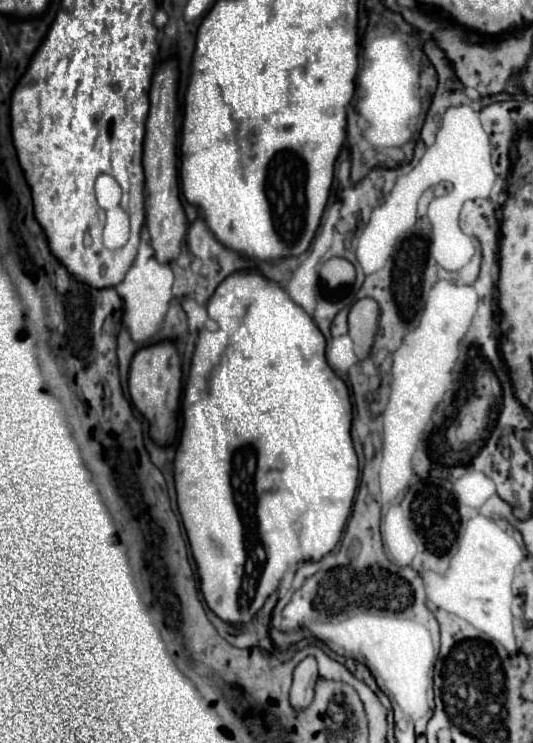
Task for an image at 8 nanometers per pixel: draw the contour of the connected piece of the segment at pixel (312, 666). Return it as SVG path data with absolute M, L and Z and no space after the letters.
M306 657L296 669L294 669L294 681L290 689L290 705L300 711L306 709L312 703L314 687L318 681L318 665L314 657Z

